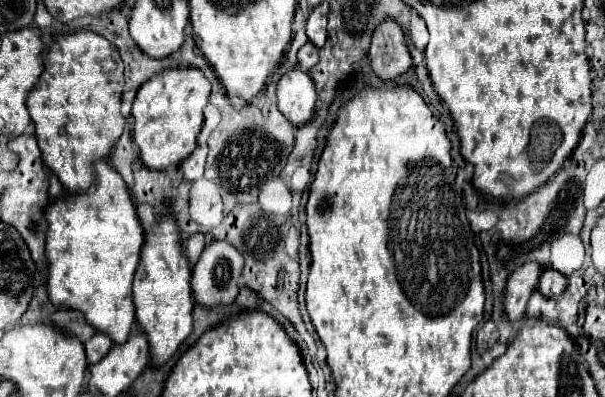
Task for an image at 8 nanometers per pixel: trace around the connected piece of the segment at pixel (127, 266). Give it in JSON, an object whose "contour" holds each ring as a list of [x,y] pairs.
{"contour":[[[105,160],[95,164],[95,172],[95,184],[85,194],[53,200],[45,210],[49,222],[47,290],[55,306],[81,312],[95,332],[107,334],[115,344],[123,344],[135,328],[131,282],[145,236],[121,174]]]}

